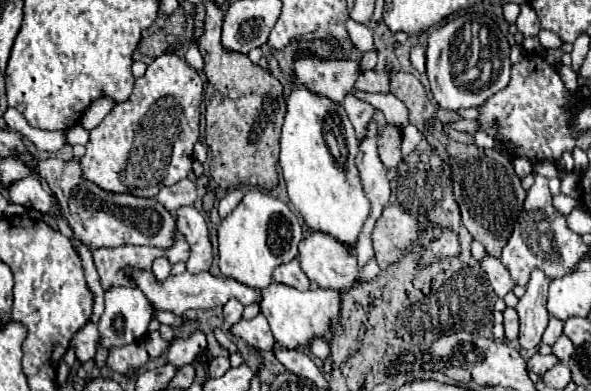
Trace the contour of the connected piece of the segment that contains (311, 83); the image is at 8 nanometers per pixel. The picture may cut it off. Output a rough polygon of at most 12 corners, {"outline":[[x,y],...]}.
{"outline":[[304,50],[294,72],[312,92],[342,102],[354,90],[356,60],[322,60]]}

